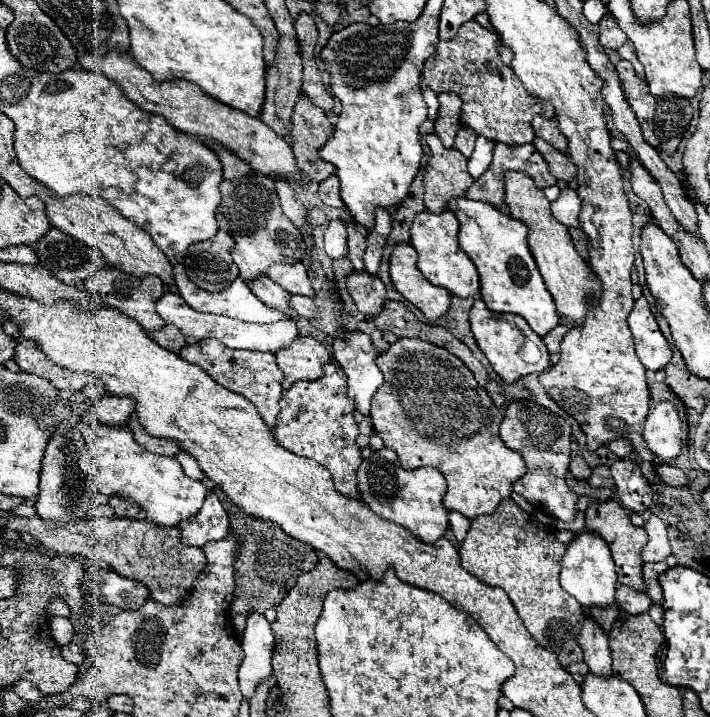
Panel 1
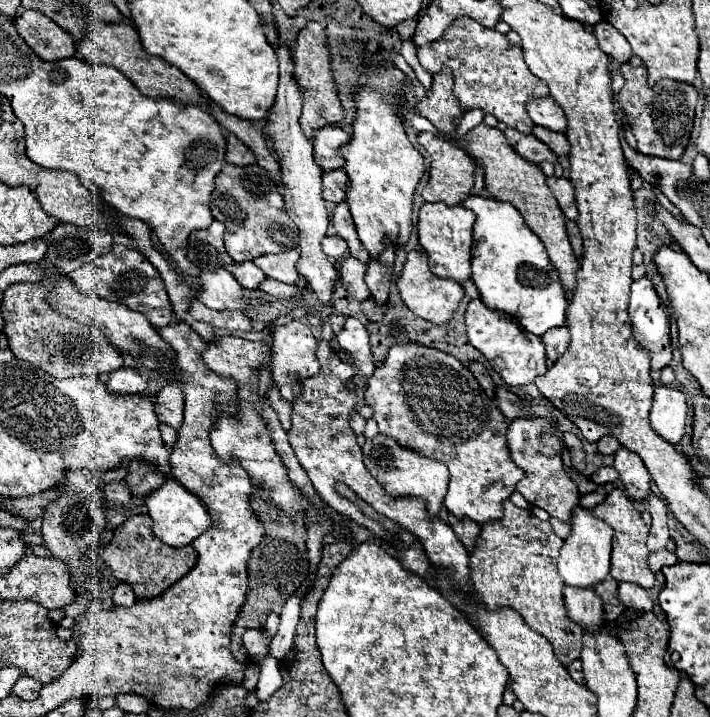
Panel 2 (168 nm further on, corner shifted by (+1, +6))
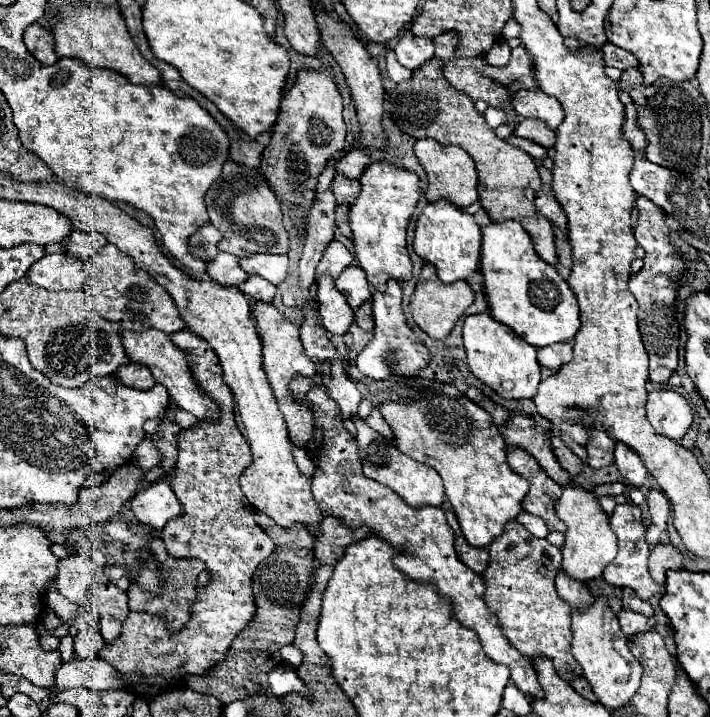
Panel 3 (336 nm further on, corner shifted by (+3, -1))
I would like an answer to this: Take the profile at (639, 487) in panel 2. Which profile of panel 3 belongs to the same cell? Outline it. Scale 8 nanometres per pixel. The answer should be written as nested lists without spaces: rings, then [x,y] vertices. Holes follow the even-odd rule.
[[[616,443],[616,461],[620,475],[628,481],[632,487],[642,487],[646,481],[646,467],[642,465],[640,457],[626,447],[624,443]]]

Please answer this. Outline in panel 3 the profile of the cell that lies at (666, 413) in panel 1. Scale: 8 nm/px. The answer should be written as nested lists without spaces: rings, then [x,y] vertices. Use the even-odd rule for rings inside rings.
[[[670,389],[650,391],[646,411],[652,427],[672,441],[680,441],[692,425],[692,409],[688,401]]]

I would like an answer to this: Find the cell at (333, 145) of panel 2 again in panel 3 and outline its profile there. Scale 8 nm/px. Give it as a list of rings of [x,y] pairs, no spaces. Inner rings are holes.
[[[352,149],[352,151],[346,151],[344,157],[338,159],[338,163],[334,163],[334,169],[336,173],[348,179],[358,179],[368,163],[370,163],[370,157],[366,149]]]

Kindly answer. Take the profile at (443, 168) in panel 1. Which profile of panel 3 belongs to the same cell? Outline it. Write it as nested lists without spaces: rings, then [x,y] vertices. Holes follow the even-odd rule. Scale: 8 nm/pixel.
[[[422,139],[422,141],[416,141],[414,153],[416,153],[418,161],[422,163],[424,171],[428,173],[428,183],[430,183],[426,189],[428,201],[436,203],[440,199],[448,199],[456,207],[468,207],[474,201],[478,201],[476,167],[474,167],[472,157],[464,149],[460,149],[456,145],[440,145],[438,141],[432,141],[432,139]]]

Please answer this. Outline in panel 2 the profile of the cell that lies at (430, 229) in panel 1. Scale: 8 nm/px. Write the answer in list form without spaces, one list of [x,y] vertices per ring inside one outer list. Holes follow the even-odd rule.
[[[426,202],[420,208],[418,240],[430,258],[430,270],[438,278],[466,282],[470,278],[470,248],[476,214],[464,206],[446,206],[444,202]]]

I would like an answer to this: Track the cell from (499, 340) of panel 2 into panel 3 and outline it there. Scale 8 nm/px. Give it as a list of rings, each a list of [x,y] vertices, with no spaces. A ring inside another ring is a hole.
[[[488,311],[468,315],[464,321],[464,347],[470,371],[504,399],[534,397],[540,383],[538,349],[516,337],[506,325],[496,321]]]

